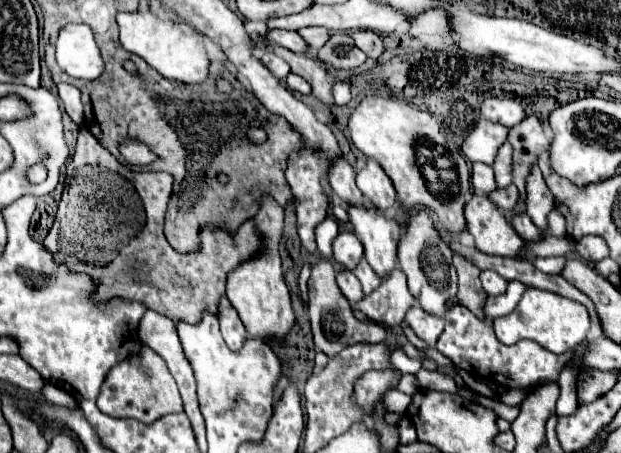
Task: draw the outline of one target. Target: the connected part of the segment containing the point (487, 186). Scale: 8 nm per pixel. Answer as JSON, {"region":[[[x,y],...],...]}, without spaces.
{"region":[[[472,164],[472,186],[480,192],[492,192],[496,188],[494,172],[486,164]]]}

